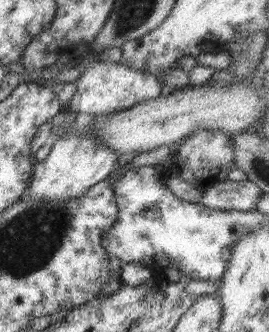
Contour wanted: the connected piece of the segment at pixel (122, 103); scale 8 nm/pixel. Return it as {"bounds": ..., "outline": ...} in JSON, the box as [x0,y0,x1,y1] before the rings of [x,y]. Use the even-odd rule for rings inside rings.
{"bounds":[70,60,164,118],"outline":[[[107,60],[92,61],[92,66],[88,67],[74,83],[76,93],[72,96],[70,110],[77,113],[92,113],[96,118],[130,109],[137,103],[146,100],[156,99],[161,95],[164,85],[164,82],[156,78],[154,74],[132,69],[120,62],[111,63]]]}

